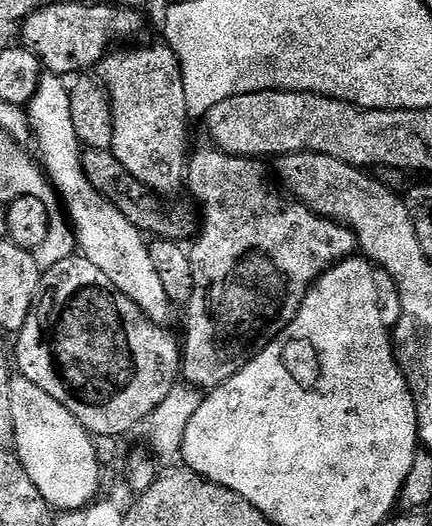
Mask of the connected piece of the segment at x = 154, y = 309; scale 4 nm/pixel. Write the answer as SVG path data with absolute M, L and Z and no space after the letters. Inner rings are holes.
M52 73L42 74L39 89L35 89L35 97L29 102L27 114L32 134L37 135L41 149L40 160L43 169L53 184L63 210L77 237L80 254L85 256L91 265L103 269L107 273L107 281L122 291L152 323L169 325L173 319L175 305L167 297L160 281L159 273L151 261L149 243L146 236L111 201L97 191L95 185L87 179L87 173L81 160L83 148L75 133L75 121L71 121L70 84L62 76Z

